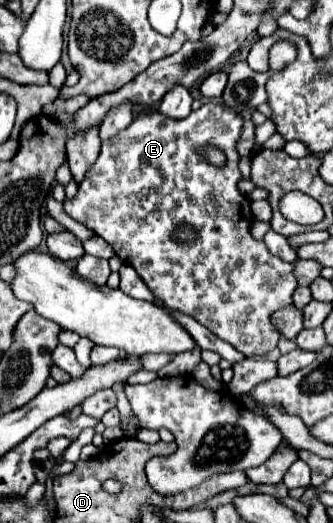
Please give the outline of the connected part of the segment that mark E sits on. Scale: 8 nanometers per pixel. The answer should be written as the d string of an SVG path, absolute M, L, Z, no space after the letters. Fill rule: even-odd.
M214 102L204 104L184 120L172 120L158 112L142 112L126 130L116 134L116 140L110 138L108 142L102 142L96 164L78 186L76 198L64 202L64 210L104 238L122 262L134 266L150 292L166 308L194 318L250 358L264 356L276 348L280 332L272 326L270 316L292 304L292 292L298 282L292 276L292 264L272 256L264 242L256 242L250 236L250 202L236 188L240 170L234 144L242 124L244 120L236 112ZM202 146L220 148L226 154L226 162L222 166L210 164L200 154ZM180 226L194 228L198 238L194 242L176 242L172 234Z

